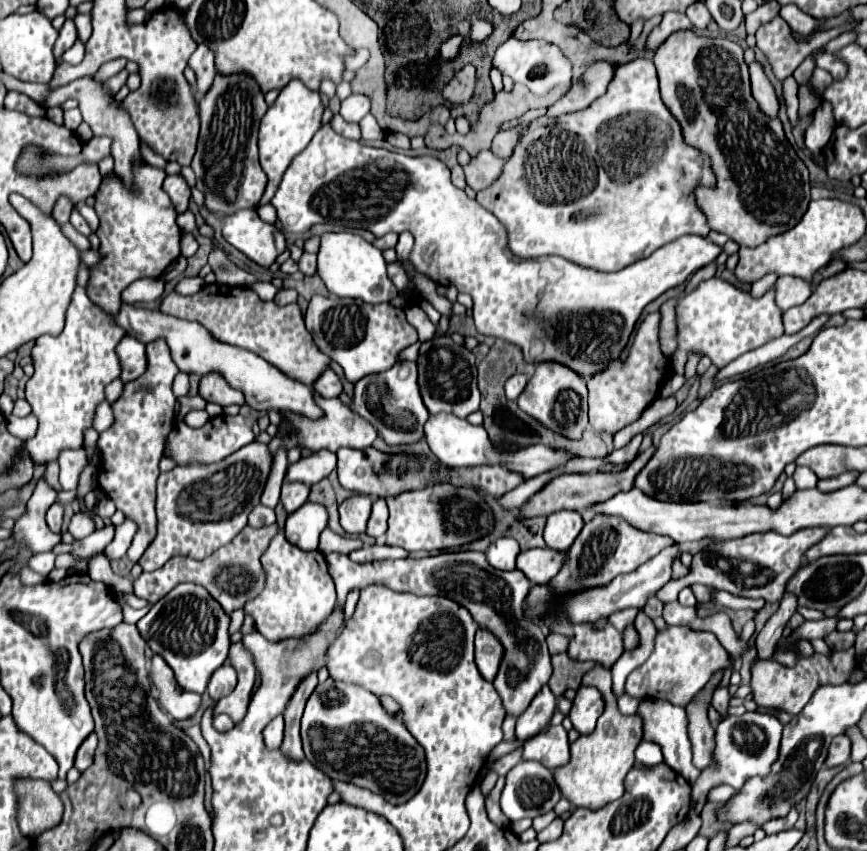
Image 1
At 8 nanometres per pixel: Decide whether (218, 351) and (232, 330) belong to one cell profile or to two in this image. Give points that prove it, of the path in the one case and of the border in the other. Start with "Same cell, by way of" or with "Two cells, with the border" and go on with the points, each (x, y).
Two cells, with the border (175, 318), (198, 322), (209, 330), (215, 338), (221, 340), (221, 342), (249, 350), (249, 352), (257, 354), (257, 356), (260, 356), (274, 367)

